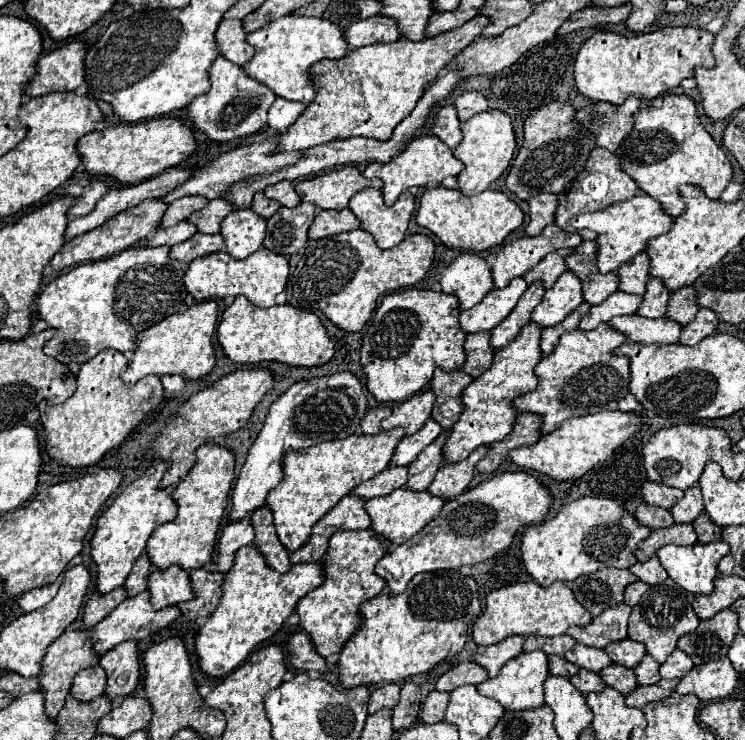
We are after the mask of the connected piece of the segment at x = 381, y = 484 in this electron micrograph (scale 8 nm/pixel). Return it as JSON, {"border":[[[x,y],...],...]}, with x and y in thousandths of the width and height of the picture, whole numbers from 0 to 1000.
{"border":[[[548,628],[545,631],[518,631],[510,642],[502,642],[499,647],[483,653],[472,666],[489,672],[489,674],[502,674],[526,666],[534,658],[542,658],[548,650]]]}

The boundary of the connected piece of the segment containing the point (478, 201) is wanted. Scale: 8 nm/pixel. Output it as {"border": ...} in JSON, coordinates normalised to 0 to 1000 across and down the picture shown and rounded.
{"border":[[[593,250],[569,258],[558,288],[558,301],[588,318],[596,331],[609,336],[628,336],[636,342],[671,331],[682,315],[701,304],[701,299],[701,282],[679,261],[655,255],[650,261],[628,266],[620,264],[617,255],[599,255]]]}

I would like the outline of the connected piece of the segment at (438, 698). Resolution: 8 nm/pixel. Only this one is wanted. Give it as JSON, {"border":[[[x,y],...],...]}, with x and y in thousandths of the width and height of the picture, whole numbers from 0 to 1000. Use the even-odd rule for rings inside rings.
{"border":[[[577,934],[577,939],[569,947],[566,955],[566,974],[569,977],[588,977],[596,972],[596,961],[601,955],[604,936],[591,936],[591,934]]]}

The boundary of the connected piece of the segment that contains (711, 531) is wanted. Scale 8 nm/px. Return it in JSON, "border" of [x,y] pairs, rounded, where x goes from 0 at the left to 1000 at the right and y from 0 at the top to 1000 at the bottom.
{"border":[[[940,693],[934,699],[934,707],[929,707],[937,720],[937,734],[958,734],[969,728],[969,712],[953,704],[950,693]]]}

